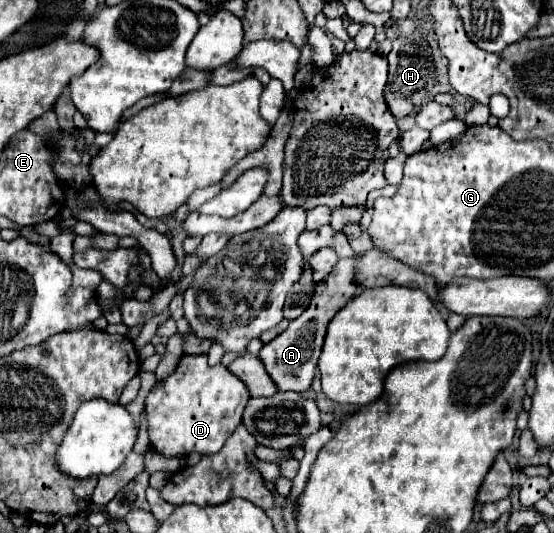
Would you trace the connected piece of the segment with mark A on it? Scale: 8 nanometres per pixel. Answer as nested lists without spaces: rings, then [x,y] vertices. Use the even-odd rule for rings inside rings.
[[[357,255],[341,259],[333,267],[331,275],[327,275],[327,279],[323,279],[315,285],[315,295],[311,297],[309,307],[297,319],[293,319],[289,323],[289,327],[277,339],[263,345],[259,359],[263,361],[267,373],[271,375],[271,379],[275,381],[275,385],[281,391],[303,393],[311,387],[329,321],[337,315],[339,309],[343,309],[359,293],[359,285],[355,281],[355,263],[359,263],[359,259],[361,257],[357,257]]]

